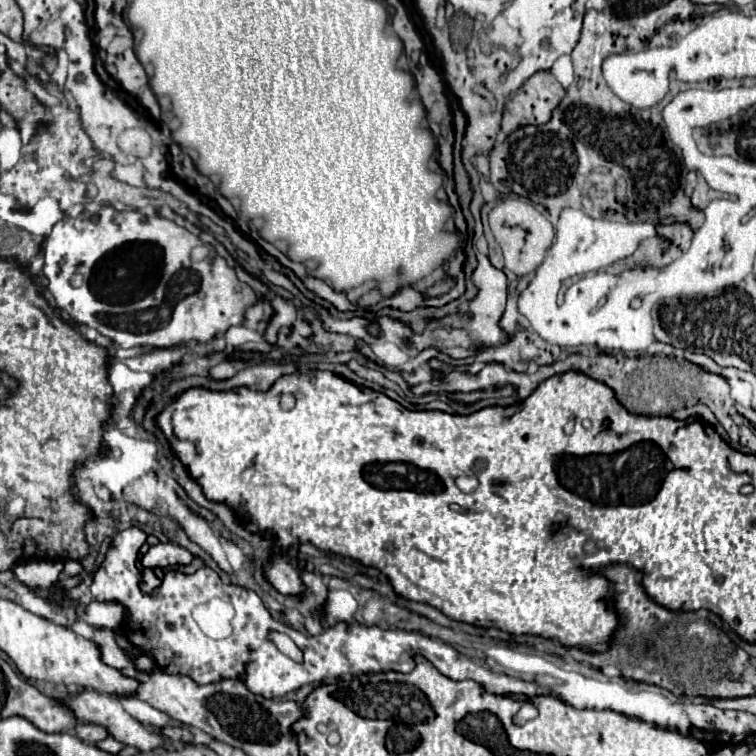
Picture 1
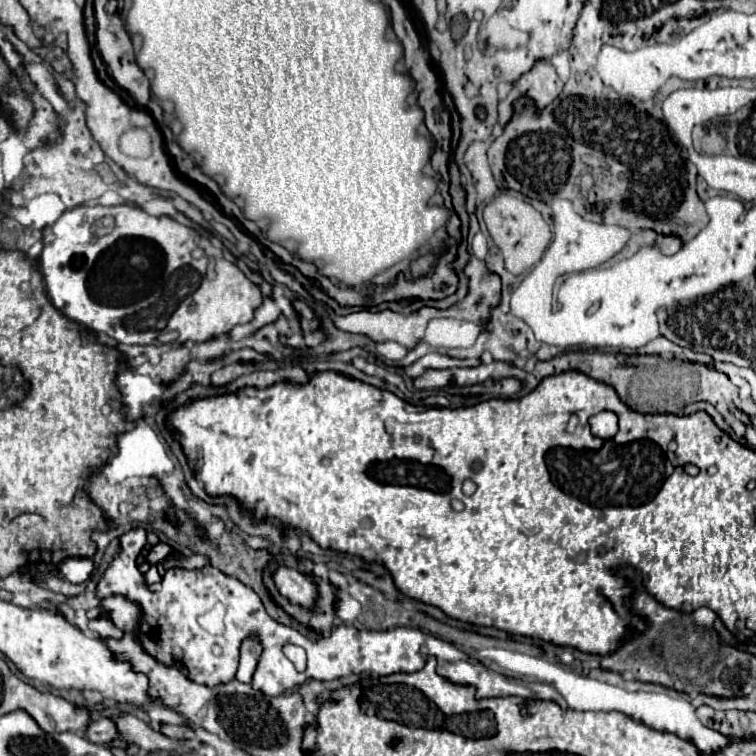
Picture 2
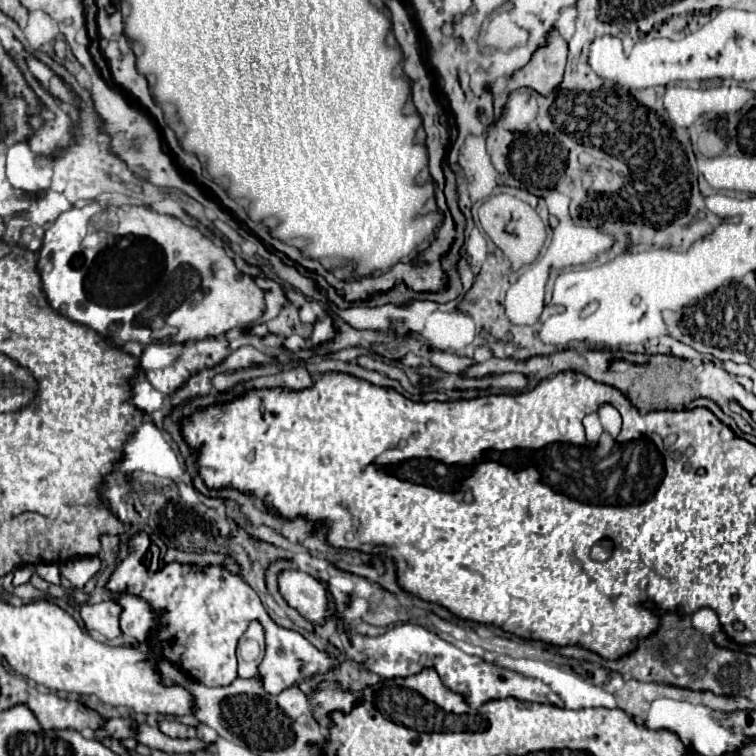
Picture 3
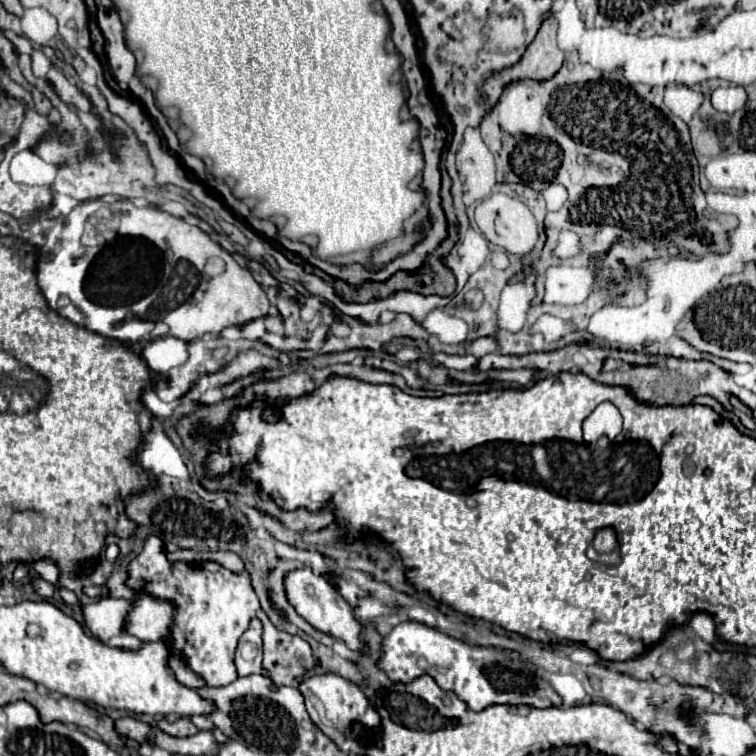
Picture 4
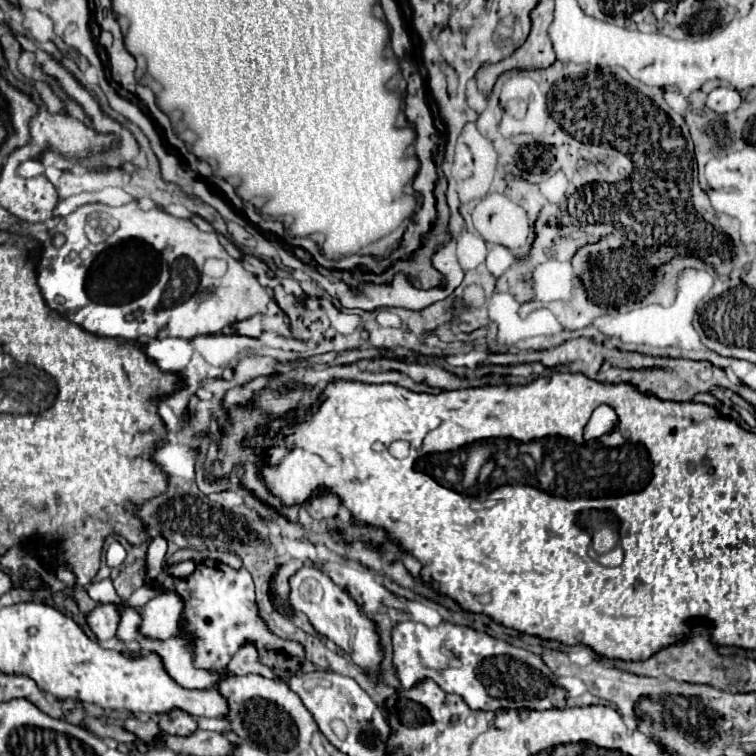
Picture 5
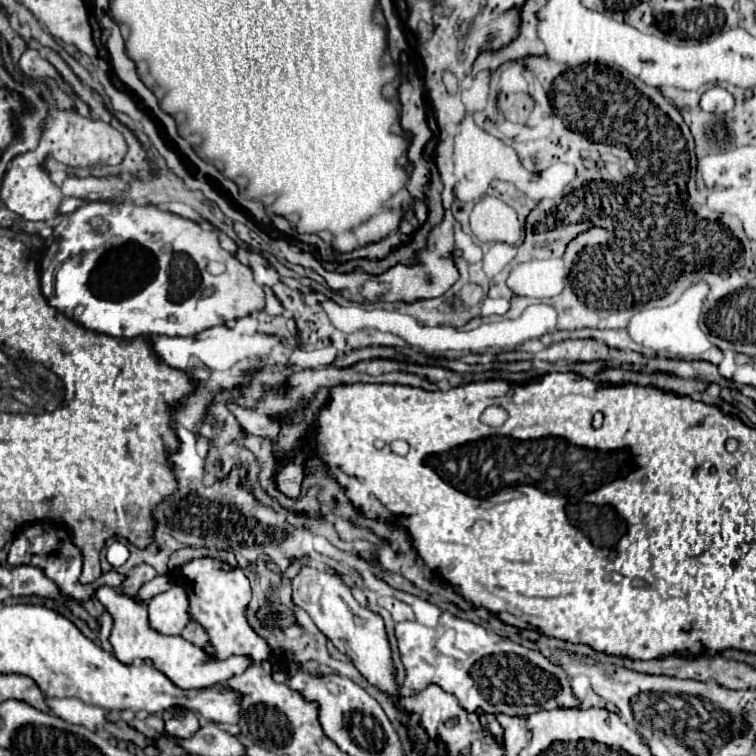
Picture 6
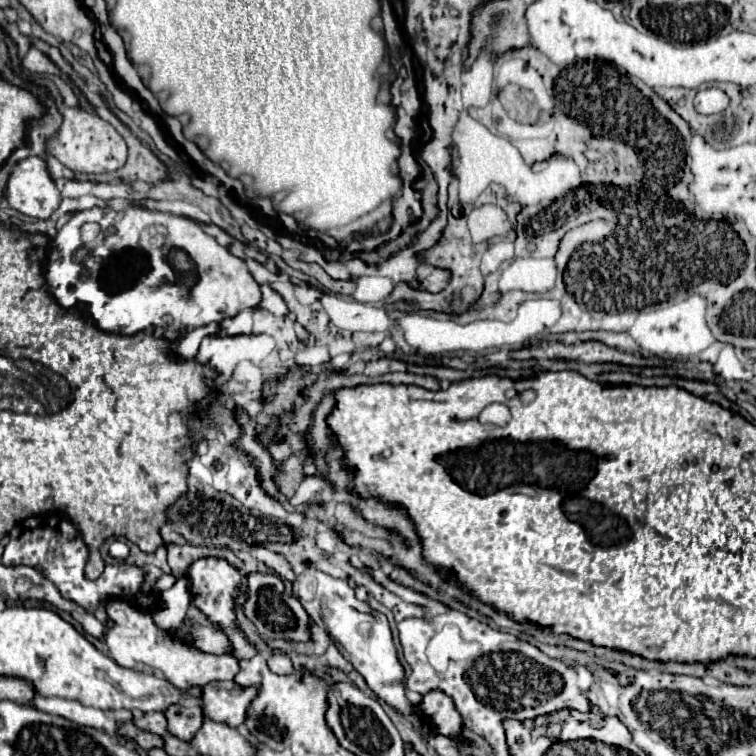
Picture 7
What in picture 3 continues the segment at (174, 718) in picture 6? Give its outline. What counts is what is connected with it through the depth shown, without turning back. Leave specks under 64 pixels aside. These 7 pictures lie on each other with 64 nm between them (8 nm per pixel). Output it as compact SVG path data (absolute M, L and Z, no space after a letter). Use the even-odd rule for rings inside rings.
M160 722L159 729L172 738L196 738L194 726L184 726L178 722Z

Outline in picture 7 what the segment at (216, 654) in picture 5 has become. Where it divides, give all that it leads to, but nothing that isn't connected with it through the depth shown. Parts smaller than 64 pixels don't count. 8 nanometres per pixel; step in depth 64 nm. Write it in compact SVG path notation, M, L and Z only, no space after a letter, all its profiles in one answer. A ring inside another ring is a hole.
M200 558L200 560L196 560L194 564L188 566L186 576L188 576L188 584L190 584L192 604L208 618L208 622L216 630L220 630L220 632L224 632L228 636L230 646L232 646L230 652L236 658L242 658L242 660L250 660L256 654L260 654L260 650L256 648L256 644L242 632L242 628L236 622L234 600L236 600L236 594L242 592L242 574L240 574L240 570L234 568L234 566L230 566L222 558Z

